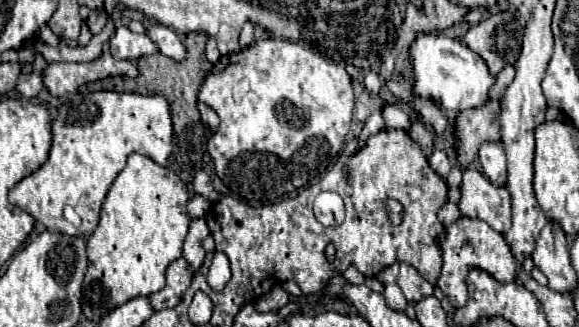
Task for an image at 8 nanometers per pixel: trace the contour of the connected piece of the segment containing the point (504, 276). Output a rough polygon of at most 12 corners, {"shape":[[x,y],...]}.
{"shape":[[484,220],[446,226],[438,288],[452,308],[468,300],[468,268],[518,278],[504,238]]}

